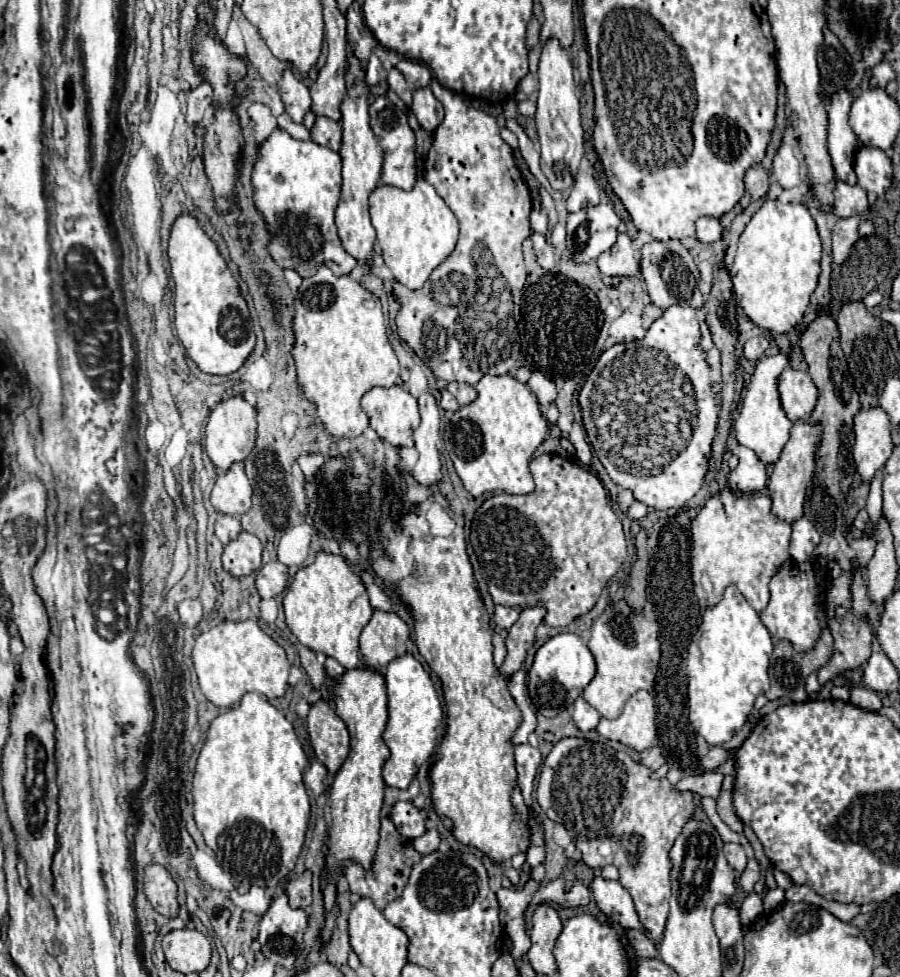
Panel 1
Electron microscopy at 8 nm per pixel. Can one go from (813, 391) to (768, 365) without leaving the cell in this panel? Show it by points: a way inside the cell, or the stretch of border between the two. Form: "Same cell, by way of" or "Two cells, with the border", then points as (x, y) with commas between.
Two cells, with the border (790, 367), (781, 374), (779, 392), (781, 404), (784, 406), (789, 420), (792, 420), (794, 423)

